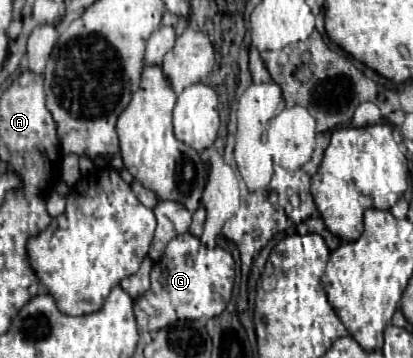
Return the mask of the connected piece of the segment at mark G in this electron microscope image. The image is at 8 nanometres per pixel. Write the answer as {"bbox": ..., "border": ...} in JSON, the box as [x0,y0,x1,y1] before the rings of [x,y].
{"bbox":[134,233,235,333],"border":[[[191,233],[173,239],[163,257],[151,269],[151,289],[134,301],[138,328],[153,333],[169,323],[175,323],[177,319],[211,319],[221,315],[233,293],[233,263],[235,261],[227,249],[209,249]]]}

